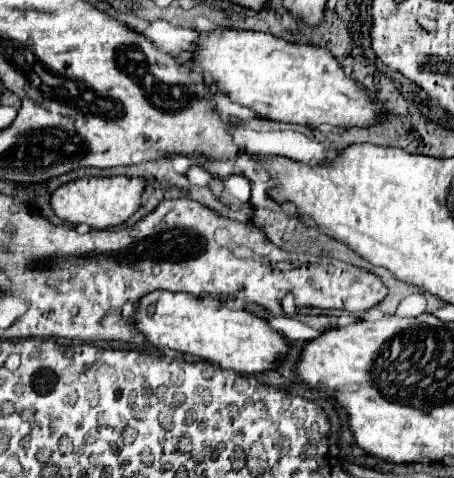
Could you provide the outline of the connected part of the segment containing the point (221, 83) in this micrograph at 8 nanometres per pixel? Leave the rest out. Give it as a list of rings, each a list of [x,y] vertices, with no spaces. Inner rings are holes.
[[[212,29],[200,33],[192,63],[204,81],[220,89],[230,101],[252,109],[258,117],[332,127],[368,127],[378,121],[382,107],[348,79],[338,61],[322,47],[288,43],[270,33],[244,29]]]

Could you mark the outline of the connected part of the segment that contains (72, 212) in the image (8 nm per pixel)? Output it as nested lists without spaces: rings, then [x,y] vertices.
[[[128,175],[84,177],[84,179],[70,181],[66,185],[60,185],[50,195],[50,205],[60,219],[72,225],[86,223],[92,229],[108,229],[124,223],[134,211],[138,211],[142,189],[144,189],[142,177],[128,177]]]

